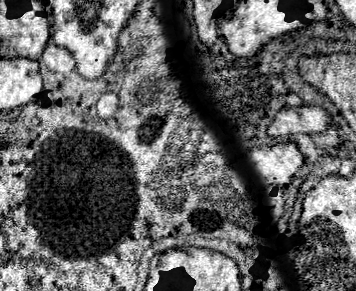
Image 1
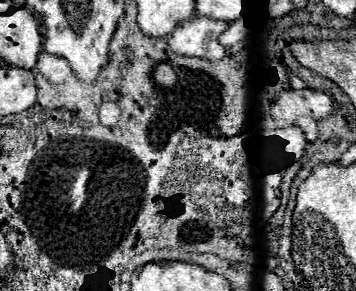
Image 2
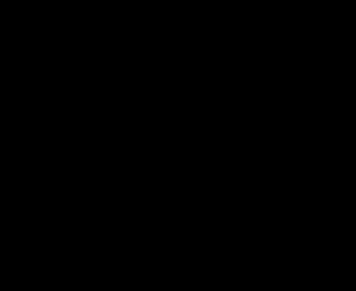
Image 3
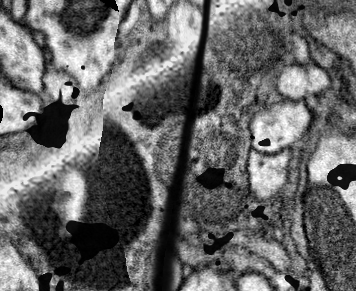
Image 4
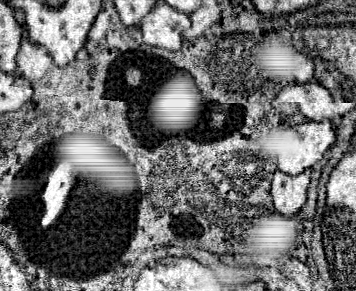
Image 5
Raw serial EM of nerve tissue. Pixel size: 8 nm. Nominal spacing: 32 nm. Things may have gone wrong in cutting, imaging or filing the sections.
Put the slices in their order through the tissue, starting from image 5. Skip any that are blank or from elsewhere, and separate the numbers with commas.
5, 4, 2, 1

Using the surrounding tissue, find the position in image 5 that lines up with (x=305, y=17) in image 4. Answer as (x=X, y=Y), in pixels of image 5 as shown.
(x=311, y=38)

